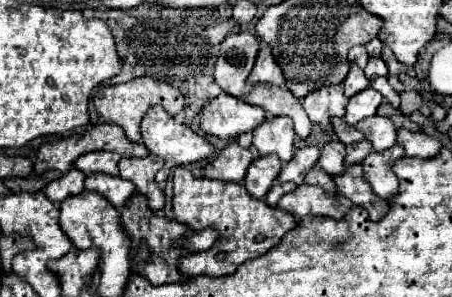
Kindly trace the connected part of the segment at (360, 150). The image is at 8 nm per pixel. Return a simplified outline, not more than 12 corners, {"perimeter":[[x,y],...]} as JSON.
{"perimeter":[[370,141],[346,147],[344,165],[362,163],[372,151]]}

